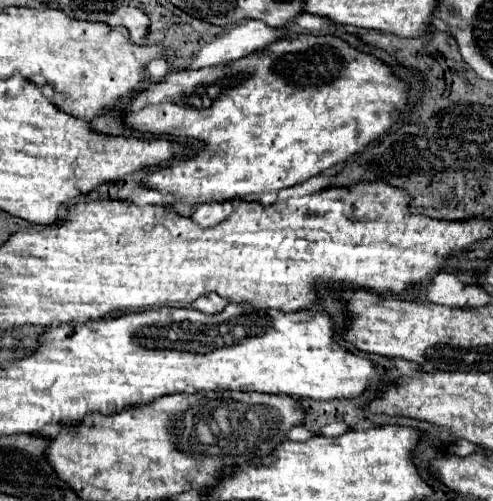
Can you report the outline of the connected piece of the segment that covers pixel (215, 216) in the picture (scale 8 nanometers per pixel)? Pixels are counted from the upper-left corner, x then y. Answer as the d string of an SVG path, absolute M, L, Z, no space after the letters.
M230 200L226 202L208 202L208 204L200 204L196 208L196 212L192 214L192 218L200 224L200 226L214 226L218 222L222 222L224 218L228 218L228 214L232 214L234 204Z

